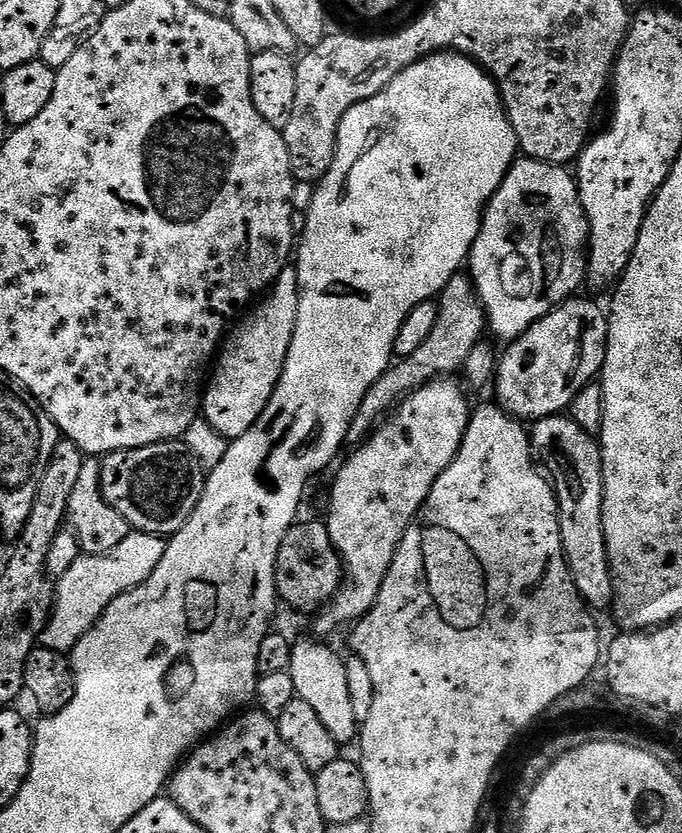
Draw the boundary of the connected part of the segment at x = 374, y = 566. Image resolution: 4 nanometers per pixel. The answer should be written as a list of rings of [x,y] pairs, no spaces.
[[[452,378],[431,380],[417,392],[404,397],[372,435],[353,451],[357,452],[340,469],[335,469],[336,481],[332,484],[332,497],[328,500],[326,523],[328,536],[340,556],[342,583],[334,599],[315,617],[318,631],[332,632],[343,624],[359,622],[374,606],[378,590],[382,590],[382,582],[394,562],[394,554],[406,530],[419,516],[420,508],[426,502],[434,482],[438,482],[446,466],[454,462],[470,419],[469,397],[465,389],[454,381]]]

